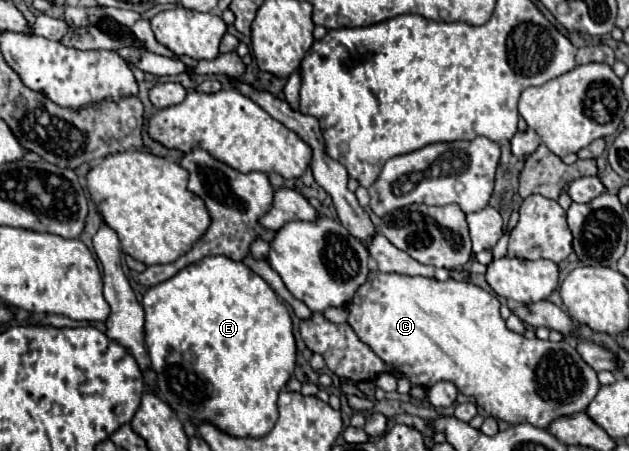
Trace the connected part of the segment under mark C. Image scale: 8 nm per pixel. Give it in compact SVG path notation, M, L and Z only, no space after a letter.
M371 270L367 282L347 302L347 324L355 330L385 364L399 370L413 386L431 388L437 382L453 382L457 390L475 402L493 418L509 424L529 422L545 428L551 420L577 414L587 408L599 390L597 374L587 366L569 342L549 342L525 338L511 332L499 314L499 300L467 280L435 280L427 276L403 276L397 272Z

